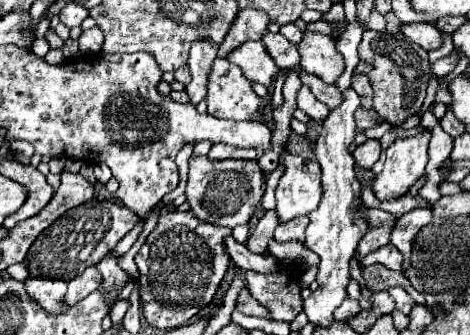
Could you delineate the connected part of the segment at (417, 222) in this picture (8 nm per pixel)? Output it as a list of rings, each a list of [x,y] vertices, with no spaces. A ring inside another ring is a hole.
[[[417,208],[417,210],[411,210],[407,214],[403,214],[395,228],[393,228],[393,234],[391,234],[391,242],[395,242],[395,246],[401,250],[405,262],[403,266],[407,268],[407,262],[409,262],[409,252],[411,252],[411,240],[413,236],[419,232],[421,226],[425,226],[431,218],[431,210],[429,208]]]

